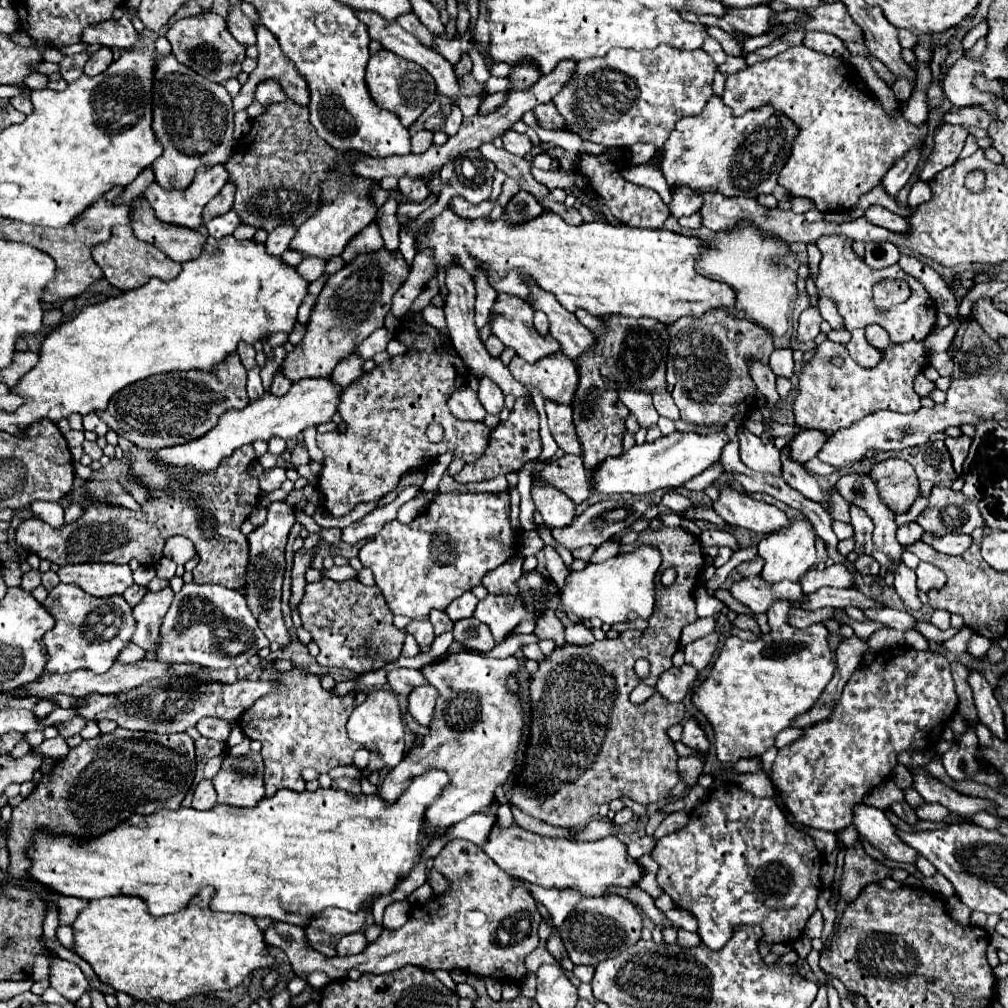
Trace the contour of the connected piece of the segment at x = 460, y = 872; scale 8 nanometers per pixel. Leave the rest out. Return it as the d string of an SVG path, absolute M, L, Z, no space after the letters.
M450 840L442 852L434 858L434 868L448 880L448 890L444 894L438 894L430 898L428 902L414 906L408 922L396 930L384 928L382 934L360 954L356 956L334 956L326 958L320 952L312 950L306 946L304 940L304 930L294 928L294 924L282 924L274 922L264 930L266 936L266 946L278 946L286 952L290 958L290 964L296 972L300 974L310 974L314 970L322 970L330 976L330 980L340 980L346 978L350 968L358 968L360 972L372 972L372 974L386 974L394 972L406 964L424 968L424 970L464 970L476 976L490 976L490 978L500 978L500 980L510 980L518 982L526 978L526 968L524 968L524 958L538 946L538 926L542 922L542 916L538 912L536 900L528 892L528 888L520 882L508 876L494 864L490 856L482 852L480 846L474 846L468 840Z

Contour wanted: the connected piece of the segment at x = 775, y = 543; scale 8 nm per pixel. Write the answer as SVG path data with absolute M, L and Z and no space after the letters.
M806 518L790 520L790 524L786 528L780 528L778 532L764 536L758 544L758 556L764 558L762 578L770 584L776 584L776 582L782 582L782 580L798 582L800 576L804 576L816 564L814 542L816 542L816 534L812 530L812 524Z

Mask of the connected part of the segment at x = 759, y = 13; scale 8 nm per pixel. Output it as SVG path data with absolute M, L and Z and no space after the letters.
M766 6L758 8L730 8L726 16L696 15L692 12L681 11L683 19L692 23L702 23L706 26L718 26L729 33L742 32L746 36L760 36L768 32L770 18L774 12Z

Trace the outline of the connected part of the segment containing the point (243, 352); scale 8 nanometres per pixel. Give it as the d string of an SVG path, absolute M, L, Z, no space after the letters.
M238 344L238 350L236 350L236 352L240 354L240 360L242 360L242 364L246 366L246 370L250 370L250 368L256 364L256 360L254 360L256 350L254 350L252 344Z

